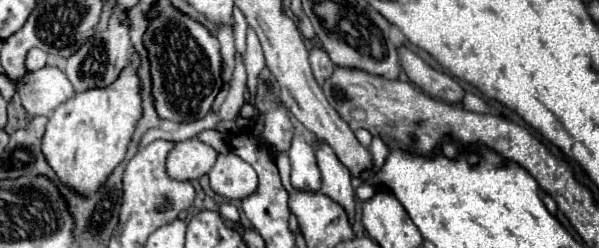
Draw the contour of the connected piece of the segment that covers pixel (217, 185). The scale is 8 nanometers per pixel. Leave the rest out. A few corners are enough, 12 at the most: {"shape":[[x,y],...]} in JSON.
{"shape":[[232,152],[218,154],[210,188],[242,200],[258,186],[254,168]]}

